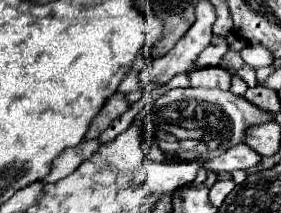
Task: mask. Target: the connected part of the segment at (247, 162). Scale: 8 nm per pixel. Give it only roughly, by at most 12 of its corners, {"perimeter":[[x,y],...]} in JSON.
{"perimeter":[[249,145],[231,147],[205,169],[217,173],[251,169],[261,155]]}

